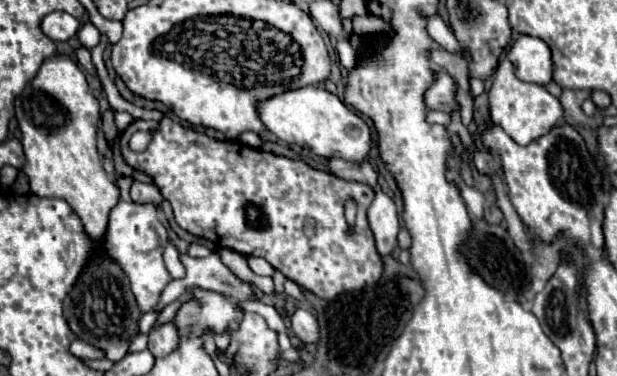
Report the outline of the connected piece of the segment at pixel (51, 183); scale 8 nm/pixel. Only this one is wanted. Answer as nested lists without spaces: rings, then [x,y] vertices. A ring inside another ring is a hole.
[[[66,56],[48,58],[38,76],[16,100],[16,118],[26,154],[24,172],[30,180],[30,192],[66,200],[82,220],[84,232],[94,242],[102,244],[106,238],[108,214],[118,204],[120,196],[98,156],[96,116],[100,126],[100,104],[96,96],[92,96],[84,74]],[[34,88],[42,92],[34,92]]]

